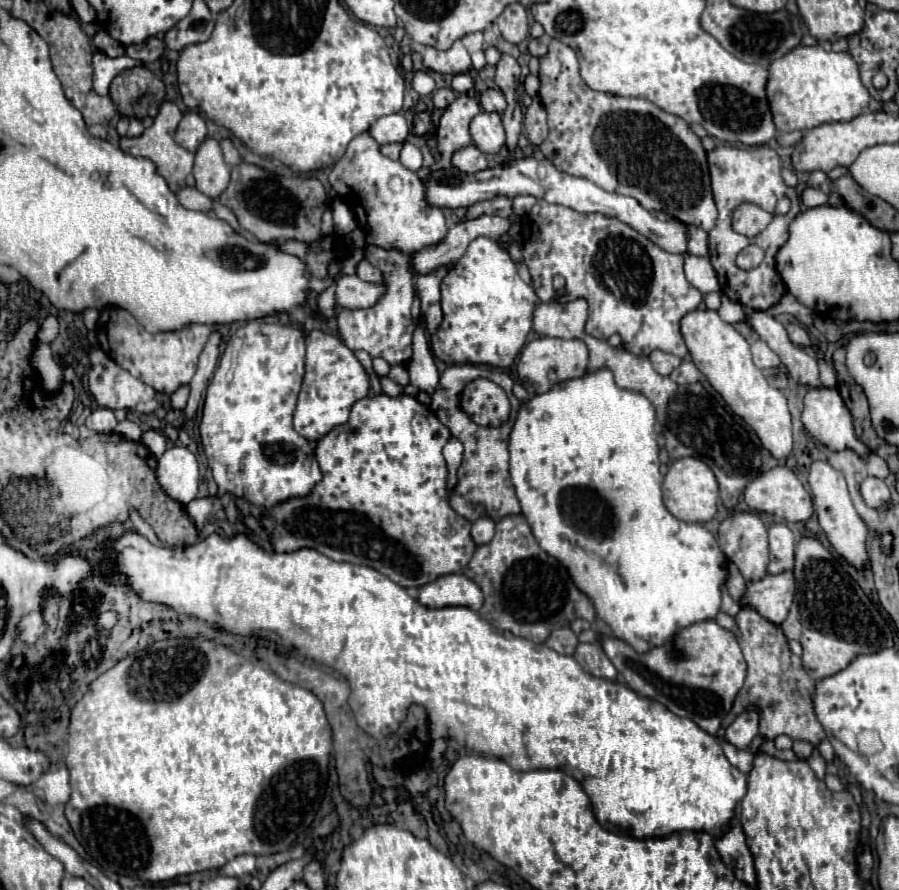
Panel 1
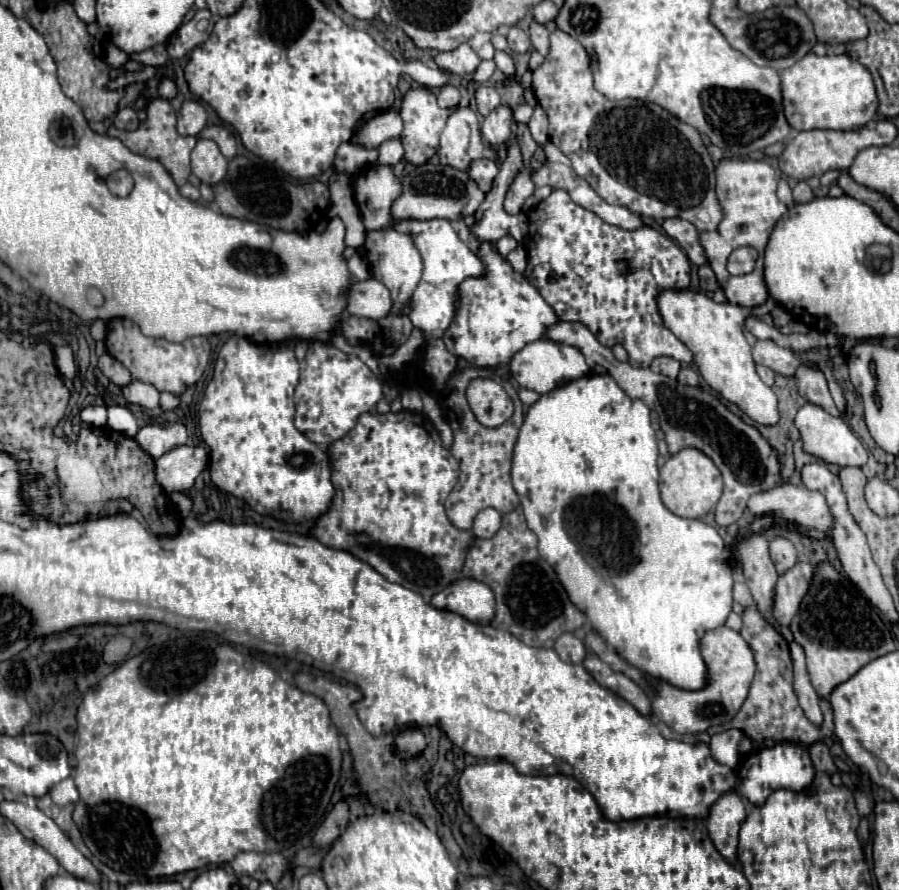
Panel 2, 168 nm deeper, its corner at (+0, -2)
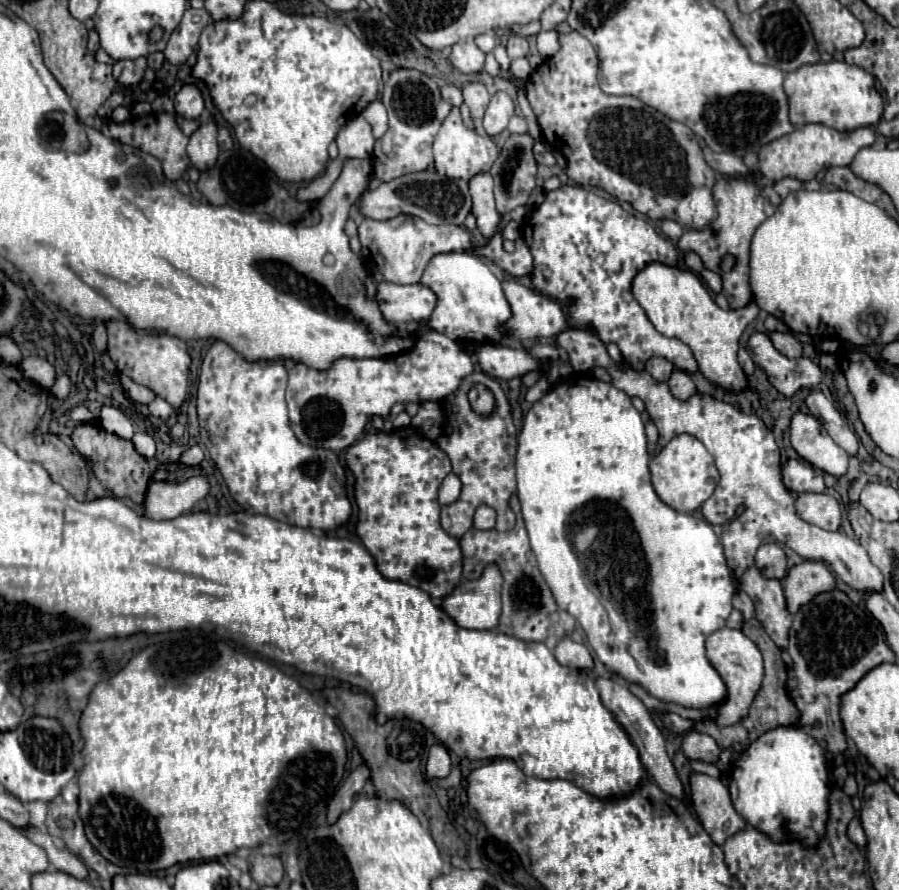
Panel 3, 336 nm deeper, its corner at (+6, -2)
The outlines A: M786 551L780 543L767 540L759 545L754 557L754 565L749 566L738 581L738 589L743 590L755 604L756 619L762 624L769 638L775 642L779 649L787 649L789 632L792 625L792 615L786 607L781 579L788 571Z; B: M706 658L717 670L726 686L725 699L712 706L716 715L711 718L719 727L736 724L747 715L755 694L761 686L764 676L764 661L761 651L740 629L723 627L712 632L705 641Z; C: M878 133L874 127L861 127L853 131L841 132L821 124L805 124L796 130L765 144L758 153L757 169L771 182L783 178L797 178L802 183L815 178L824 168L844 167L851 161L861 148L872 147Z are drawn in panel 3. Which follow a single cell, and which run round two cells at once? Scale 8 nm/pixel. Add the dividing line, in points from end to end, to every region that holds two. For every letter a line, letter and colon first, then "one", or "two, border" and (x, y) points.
A: two, border (753, 565), (767, 577), (774, 577), (779, 581)
B: one
C: one

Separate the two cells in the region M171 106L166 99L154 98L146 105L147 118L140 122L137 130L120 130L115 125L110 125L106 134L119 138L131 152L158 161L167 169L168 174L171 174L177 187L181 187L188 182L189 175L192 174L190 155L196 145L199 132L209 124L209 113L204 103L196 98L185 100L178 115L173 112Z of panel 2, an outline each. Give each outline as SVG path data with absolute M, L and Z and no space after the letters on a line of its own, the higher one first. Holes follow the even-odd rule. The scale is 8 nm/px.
M160 97L154 98L146 105L147 118L143 122L140 122L137 130L120 130L115 125L110 125L106 134L114 138L119 138L131 152L158 161L167 169L168 174L171 174L177 187L181 187L188 182L189 175L192 174L190 169L190 155L198 137L182 136L182 134L179 134L176 128L178 115L173 112L171 106L170 102L166 99Z
M198 99L185 100L178 112L177 131L182 136L198 137L199 132L209 124L209 113Z

